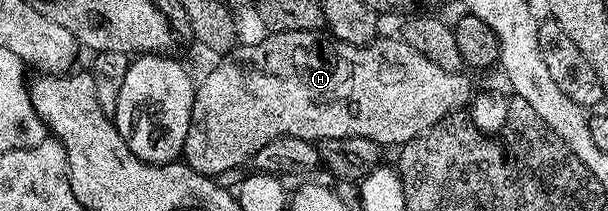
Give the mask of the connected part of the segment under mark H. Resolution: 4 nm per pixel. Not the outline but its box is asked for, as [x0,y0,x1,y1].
[182,31,474,177]

